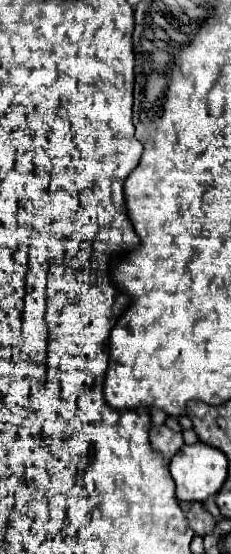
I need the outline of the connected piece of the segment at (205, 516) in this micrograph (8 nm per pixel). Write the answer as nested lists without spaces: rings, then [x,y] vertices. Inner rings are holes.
[[[197,502],[197,504],[191,504],[191,508],[185,512],[187,518],[189,518],[189,526],[199,534],[199,536],[205,536],[209,534],[213,528],[215,528],[215,518],[203,510],[203,506]]]

